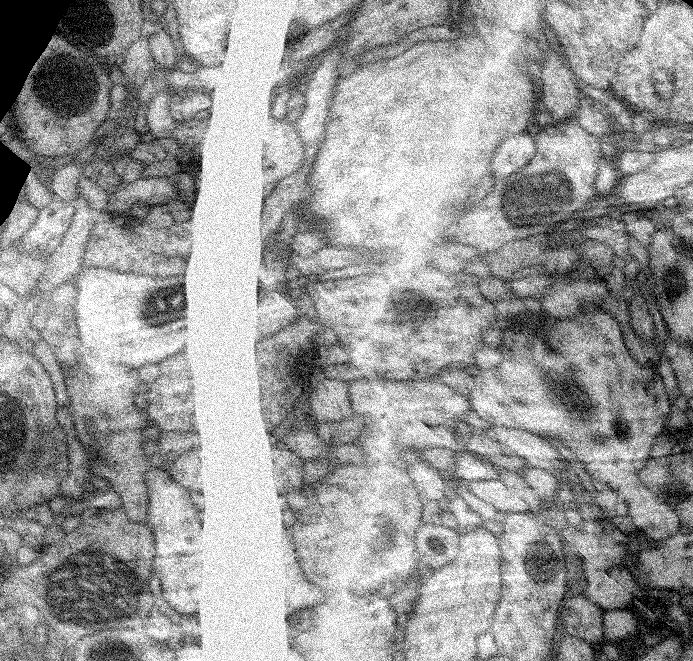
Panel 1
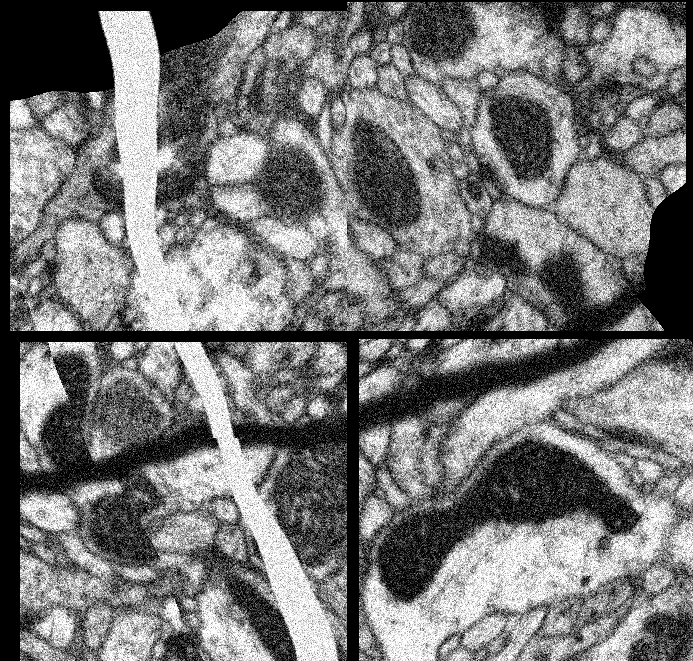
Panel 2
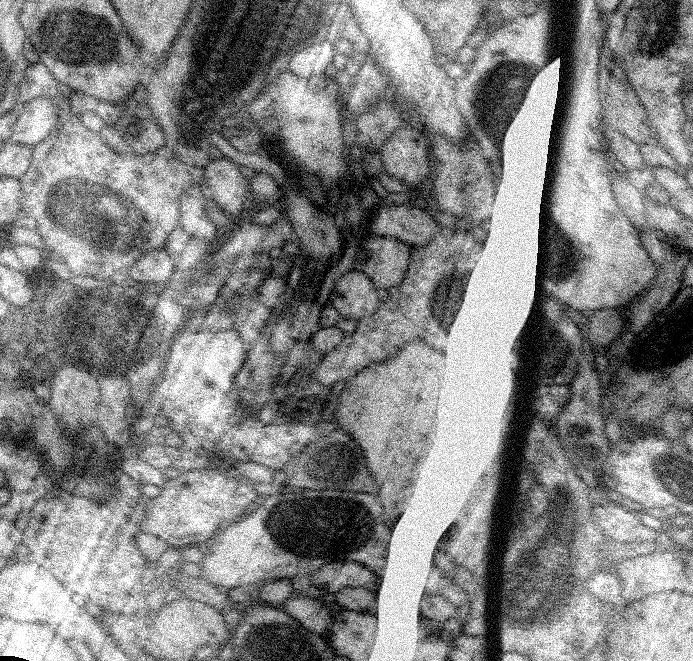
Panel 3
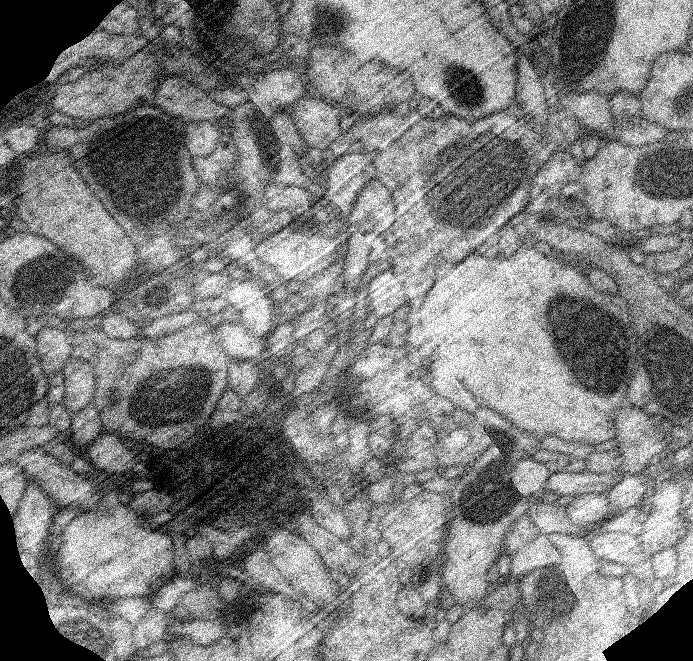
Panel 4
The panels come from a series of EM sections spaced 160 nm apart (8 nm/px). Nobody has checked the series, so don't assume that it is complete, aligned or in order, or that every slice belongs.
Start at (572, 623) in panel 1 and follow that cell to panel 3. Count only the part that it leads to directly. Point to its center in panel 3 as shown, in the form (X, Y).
(14, 160)

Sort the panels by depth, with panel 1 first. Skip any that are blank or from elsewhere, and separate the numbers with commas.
1, 4, 3, 2

